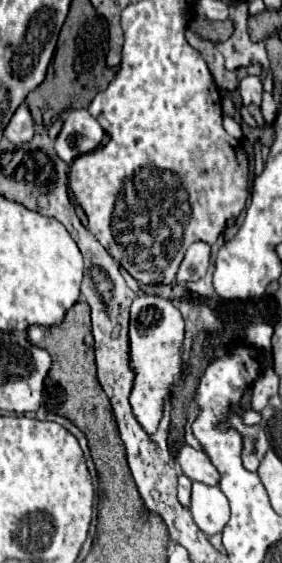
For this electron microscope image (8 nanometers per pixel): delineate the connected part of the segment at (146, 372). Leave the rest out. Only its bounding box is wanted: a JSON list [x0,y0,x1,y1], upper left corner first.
[129,296,185,434]

